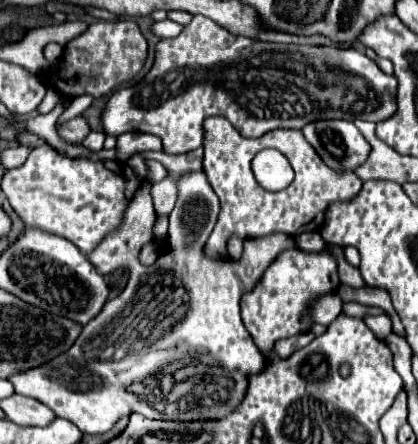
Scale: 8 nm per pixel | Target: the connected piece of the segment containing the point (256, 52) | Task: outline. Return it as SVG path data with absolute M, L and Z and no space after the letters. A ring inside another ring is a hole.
M194 16L180 36L156 44L154 66L138 84L120 88L108 98L102 112L102 128L106 136L120 136L124 132L154 134L162 140L164 152L186 154L202 146L202 122L208 116L224 116L246 138L258 138L276 128L302 128L320 118L380 122L396 114L396 84L394 76L384 74L360 50L260 42L232 36L210 18ZM326 92L338 92L338 108L324 102Z

